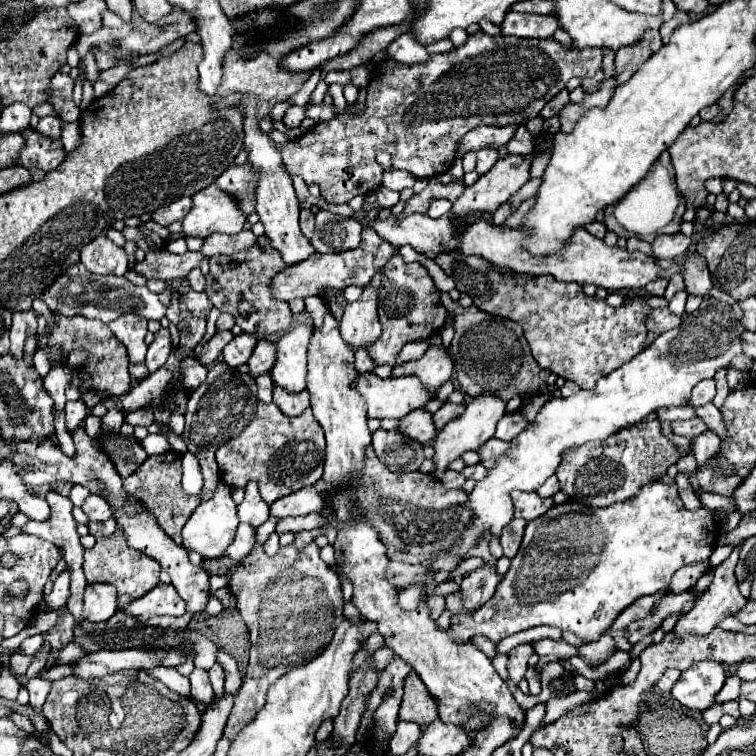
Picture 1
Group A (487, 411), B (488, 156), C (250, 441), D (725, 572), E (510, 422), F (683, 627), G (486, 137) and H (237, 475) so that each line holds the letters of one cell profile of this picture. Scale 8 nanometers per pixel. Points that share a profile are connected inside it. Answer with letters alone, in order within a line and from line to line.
A
B
C H
D F
E
G

